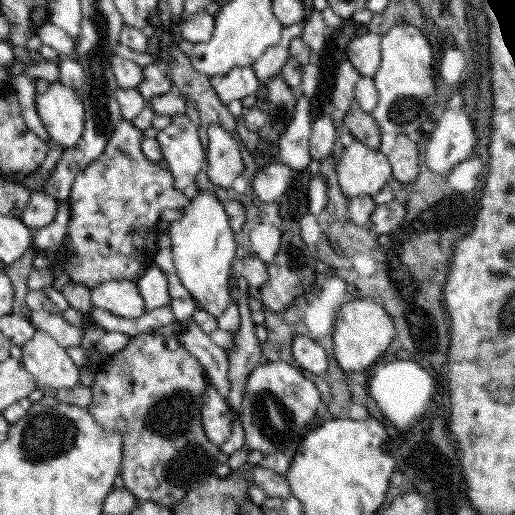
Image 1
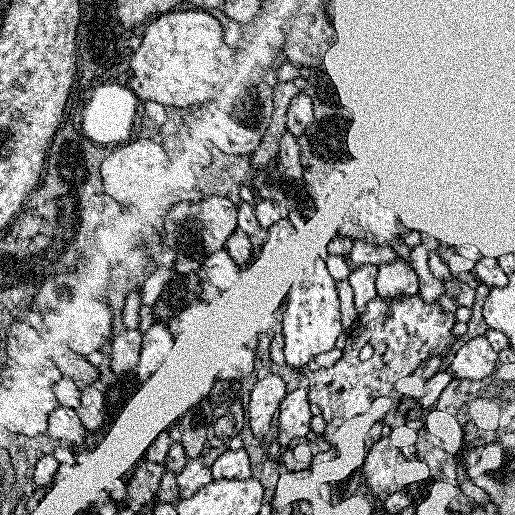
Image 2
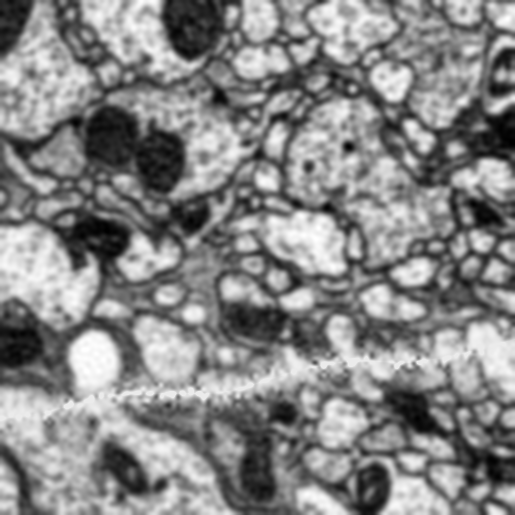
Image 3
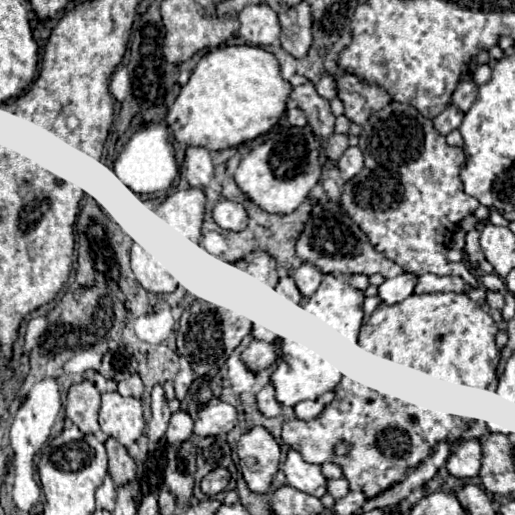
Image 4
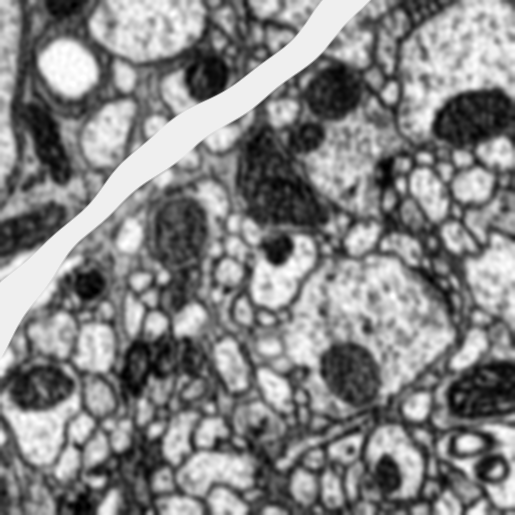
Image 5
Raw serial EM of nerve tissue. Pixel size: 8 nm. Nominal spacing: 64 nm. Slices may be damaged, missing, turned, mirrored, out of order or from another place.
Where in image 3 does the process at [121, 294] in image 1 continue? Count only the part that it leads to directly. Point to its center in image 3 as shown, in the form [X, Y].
[275, 145]

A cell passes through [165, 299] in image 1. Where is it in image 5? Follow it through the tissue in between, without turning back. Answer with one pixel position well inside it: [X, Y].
[363, 236]

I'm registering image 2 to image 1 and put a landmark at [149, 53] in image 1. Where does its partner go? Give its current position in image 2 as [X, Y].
[295, 511]

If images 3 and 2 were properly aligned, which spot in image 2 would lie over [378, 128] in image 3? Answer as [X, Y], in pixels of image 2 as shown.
[430, 363]

